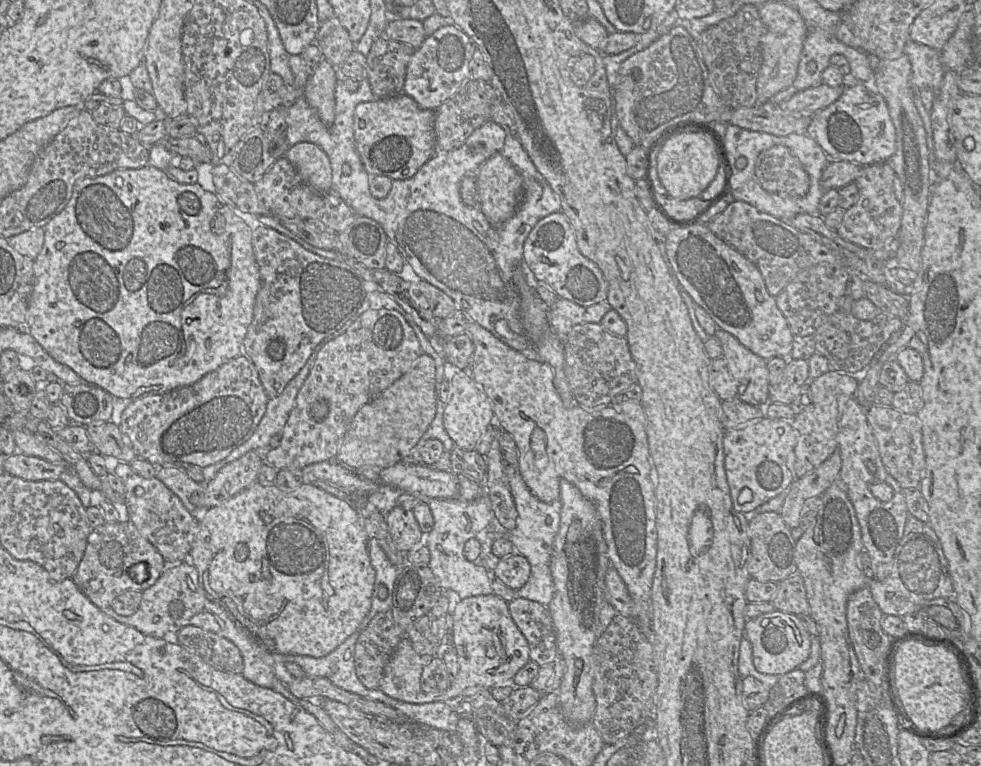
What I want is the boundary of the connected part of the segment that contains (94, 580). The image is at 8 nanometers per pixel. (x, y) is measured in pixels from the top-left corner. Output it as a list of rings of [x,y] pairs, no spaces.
[[[131,521],[104,522],[91,530],[84,555],[71,580],[98,608],[111,608],[114,600],[128,590],[144,591],[161,576],[167,563],[159,551],[145,539]]]

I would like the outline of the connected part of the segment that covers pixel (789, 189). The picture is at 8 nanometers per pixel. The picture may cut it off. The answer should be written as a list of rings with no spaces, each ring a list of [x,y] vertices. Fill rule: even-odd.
[[[779,144],[758,155],[755,176],[766,192],[779,196],[802,197],[810,185],[809,176],[799,160]]]

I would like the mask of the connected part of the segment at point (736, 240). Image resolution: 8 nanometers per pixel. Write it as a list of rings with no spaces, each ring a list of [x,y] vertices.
[[[732,201],[721,214],[706,225],[712,233],[757,266],[768,293],[773,297],[776,297],[802,270],[810,266],[819,263],[844,265],[843,258],[836,251],[780,219],[759,212],[744,201]]]

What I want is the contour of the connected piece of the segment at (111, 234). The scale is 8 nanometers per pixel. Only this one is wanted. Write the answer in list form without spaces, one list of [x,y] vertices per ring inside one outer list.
[[[148,165],[138,169],[118,169],[97,178],[79,180],[74,186],[72,196],[66,207],[43,228],[45,233],[44,245],[34,260],[34,285],[28,307],[25,329],[52,358],[70,367],[88,383],[101,387],[113,397],[136,399],[143,395],[165,393],[178,387],[190,385],[205,374],[214,371],[225,362],[243,353],[243,340],[254,316],[255,299],[260,288],[260,274],[252,245],[253,231],[234,209],[220,200],[216,193],[204,190],[198,183],[178,183],[167,174],[166,170],[160,170]]]

